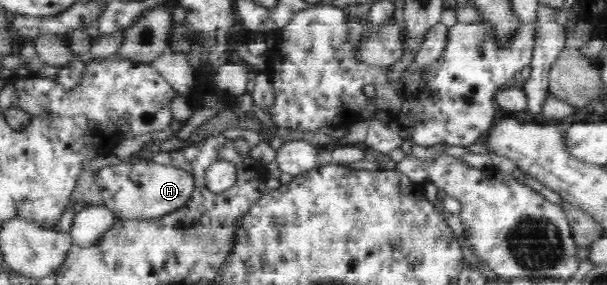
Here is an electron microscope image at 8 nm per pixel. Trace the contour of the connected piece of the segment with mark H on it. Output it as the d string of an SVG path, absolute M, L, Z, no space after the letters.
M139 160L136 163L119 162L112 166L104 166L95 174L95 181L103 197L102 205L113 213L116 220L121 221L162 220L164 216L186 210L196 192L195 176L191 172L152 163L150 160Z

